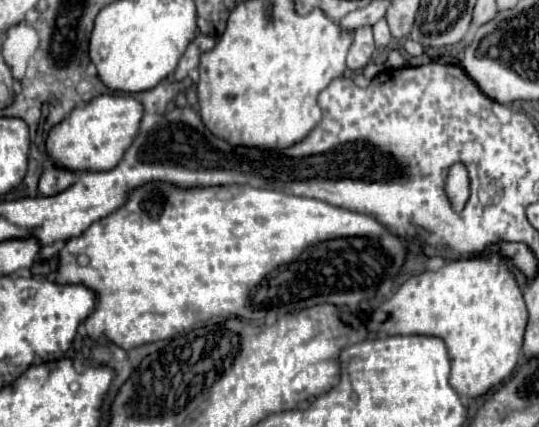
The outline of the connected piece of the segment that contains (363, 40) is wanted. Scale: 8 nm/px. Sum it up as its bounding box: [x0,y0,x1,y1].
[348,27,374,71]

